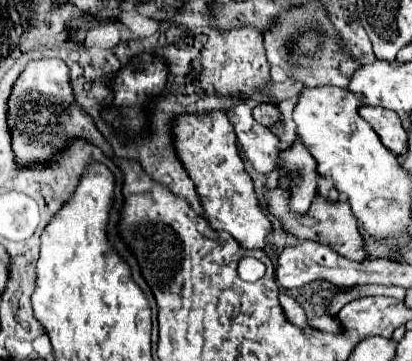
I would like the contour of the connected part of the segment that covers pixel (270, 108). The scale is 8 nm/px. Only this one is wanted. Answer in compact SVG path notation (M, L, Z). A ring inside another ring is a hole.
M258 103L258 105L254 107L252 115L254 115L254 119L256 119L258 123L262 123L262 125L268 127L268 125L272 125L274 121L278 121L278 107L272 105L272 103Z

